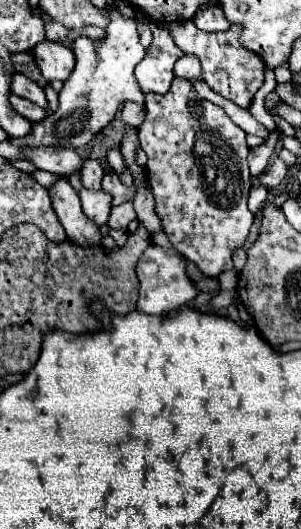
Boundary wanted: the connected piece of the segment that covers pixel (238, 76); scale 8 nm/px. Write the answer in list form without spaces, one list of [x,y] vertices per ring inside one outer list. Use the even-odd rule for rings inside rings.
[[[182,21],[182,23],[168,25],[168,27],[170,27],[170,35],[172,35],[174,43],[184,53],[194,53],[200,59],[204,83],[218,95],[234,101],[238,107],[248,109],[254,99],[254,93],[264,83],[264,65],[262,65],[262,59],[258,59],[258,55],[254,55],[252,51],[246,51],[240,45],[238,37],[240,37],[242,27],[232,25],[228,31],[222,31],[222,33],[200,31],[200,29],[196,29],[196,25],[192,21]]]

